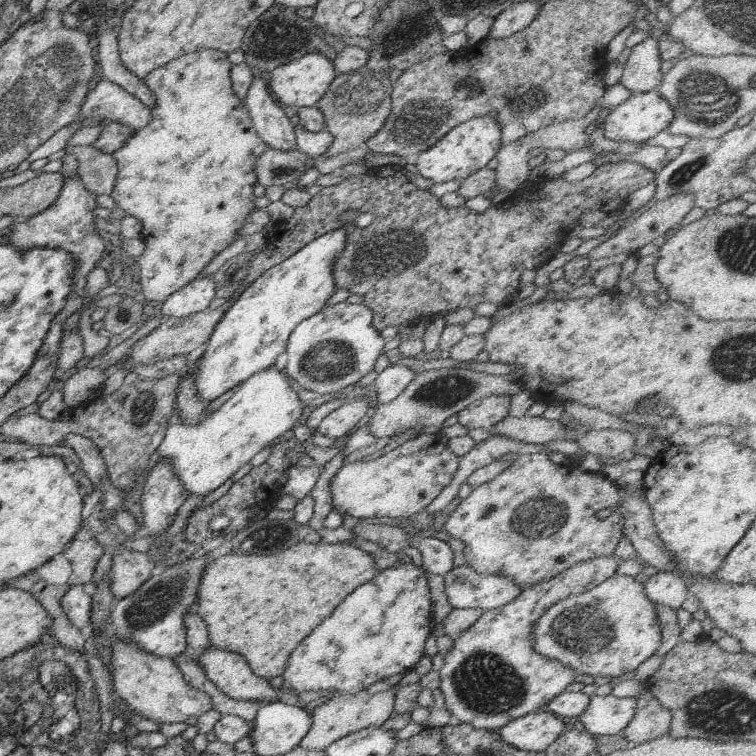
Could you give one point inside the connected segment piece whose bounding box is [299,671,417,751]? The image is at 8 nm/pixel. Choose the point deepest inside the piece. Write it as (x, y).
(341, 716)

